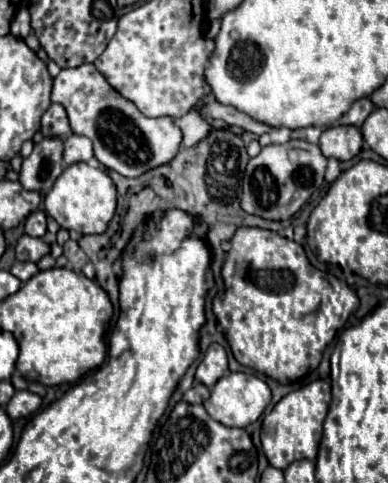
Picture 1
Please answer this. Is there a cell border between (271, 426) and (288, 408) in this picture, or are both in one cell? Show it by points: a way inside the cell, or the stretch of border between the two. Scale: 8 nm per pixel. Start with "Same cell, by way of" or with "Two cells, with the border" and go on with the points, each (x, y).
Same cell, by way of (277, 416)

